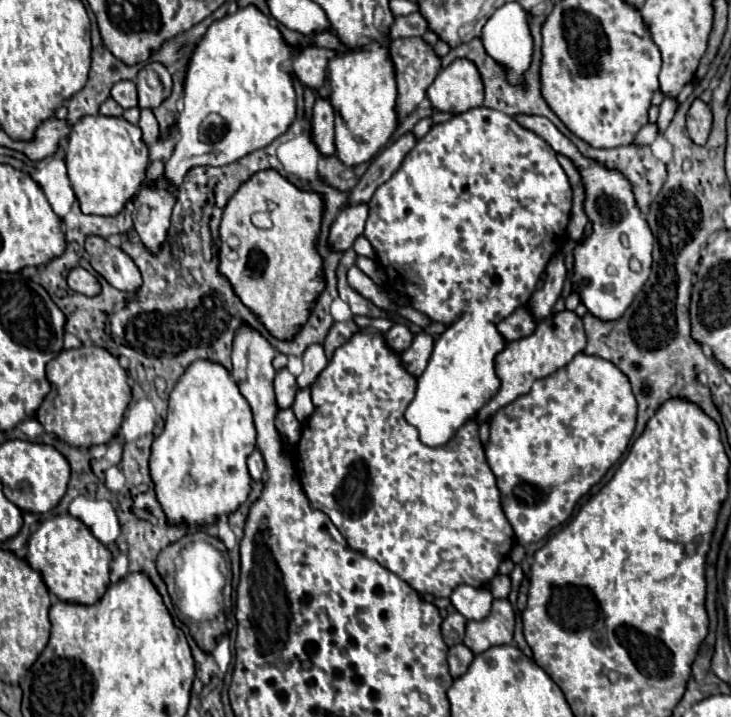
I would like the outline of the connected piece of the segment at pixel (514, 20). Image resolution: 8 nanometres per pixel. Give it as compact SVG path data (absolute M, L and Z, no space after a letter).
M505 3L485 23L481 39L485 41L485 51L495 61L501 61L503 65L507 65L507 69L509 69L507 71L509 73L509 81L521 83L523 81L523 71L529 67L531 53L533 53L533 39L531 39L529 25L527 25L527 11L519 3Z

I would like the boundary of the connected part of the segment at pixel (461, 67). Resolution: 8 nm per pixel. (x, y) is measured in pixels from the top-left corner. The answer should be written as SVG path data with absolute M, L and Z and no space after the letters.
M455 59L443 67L427 89L427 97L435 109L449 113L465 113L483 105L481 75L473 61Z

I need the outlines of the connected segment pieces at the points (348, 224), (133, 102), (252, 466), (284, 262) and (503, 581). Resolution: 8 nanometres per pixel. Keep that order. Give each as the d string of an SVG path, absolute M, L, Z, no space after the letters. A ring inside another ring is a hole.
M359 203L355 207L349 207L345 205L337 219L333 221L331 225L331 231L329 231L329 243L333 245L333 249L339 249L339 251L347 251L351 249L353 241L363 233L365 229L365 221L367 221L367 211L369 211L369 205L367 203Z
M117 81L117 85L113 85L111 89L111 97L123 107L137 107L137 85L135 81Z
M255 449L249 459L247 459L247 465L249 465L249 473L251 473L251 479L253 481L259 481L263 477L263 471L265 471L265 463L263 463L263 457L261 453Z
M275 169L249 177L223 209L219 273L229 279L241 303L275 339L293 341L325 291L323 257L317 251L323 213L325 201L321 193L299 189ZM257 213L267 213L271 219L269 229L253 225L251 217Z
M495 575L491 581L491 593L495 599L507 599L509 597L509 589L511 589L511 581L509 577L503 575Z

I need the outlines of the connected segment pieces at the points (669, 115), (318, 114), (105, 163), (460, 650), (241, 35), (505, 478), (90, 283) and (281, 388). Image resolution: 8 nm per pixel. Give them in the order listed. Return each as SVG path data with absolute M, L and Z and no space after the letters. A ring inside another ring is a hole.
M665 97L663 99L663 103L661 103L661 113L659 113L659 119L657 119L657 125L659 125L659 133L663 133L665 131L665 127L671 123L671 119L673 119L673 115L675 115L675 109L679 107L679 103L677 103L677 97Z
M317 97L315 107L313 107L313 119L311 119L311 135L317 145L317 149L323 155L333 155L335 153L335 115L333 115L333 105L329 97Z
M95 115L95 117L83 117L75 125L71 125L65 163L81 211L89 215L117 215L125 207L125 203L137 195L137 189L141 187L145 179L145 169L149 165L149 151L141 137L141 129L137 125L131 125L123 117Z
M455 645L449 649L449 671L451 671L451 677L457 679L463 675L463 671L469 669L471 661L473 661L473 653L465 647L465 645Z
M253 5L239 9L235 15L227 15L209 27L209 31L195 47L185 75L185 107L177 117L177 145L173 157L165 165L165 175L173 181L173 185L179 187L185 173L193 167L233 163L251 151L267 147L289 129L297 113L297 95L293 87L293 77L285 67L287 61L291 61L303 47L305 45L301 43L299 49L291 49L289 43L283 39L281 31L271 23L271 19ZM209 113L217 113L225 121L227 129L223 139L219 141L205 141L199 137L199 127Z
M577 353L569 365L535 381L527 395L517 397L493 415L485 457L497 477L501 505L515 529L519 545L527 547L529 543L543 539L553 527L569 519L577 501L597 485L625 453L635 431L635 415L637 401L625 373L611 361L587 353Z
M75 267L75 269L69 273L67 283L69 283L69 287L71 287L73 291L83 293L83 295L97 295L97 293L101 291L97 279L95 279L89 271L85 271L83 267Z
M279 369L277 375L275 375L275 381L273 381L273 387L275 387L275 397L277 397L277 405L281 409L285 407L291 407L293 405L293 397L297 393L297 379L295 375L291 375L285 369Z

